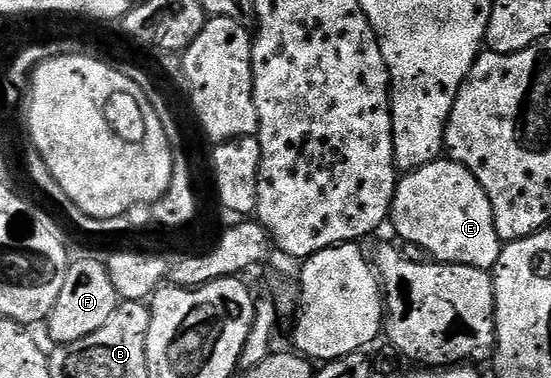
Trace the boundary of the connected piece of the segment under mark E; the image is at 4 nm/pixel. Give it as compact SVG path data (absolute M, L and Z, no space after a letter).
M437 160L417 170L409 170L397 181L390 226L400 238L412 246L425 250L437 262L453 262L455 266L469 266L491 271L500 258L502 243L494 228L494 212L490 208L490 196L474 180L474 176L462 164L451 160Z

